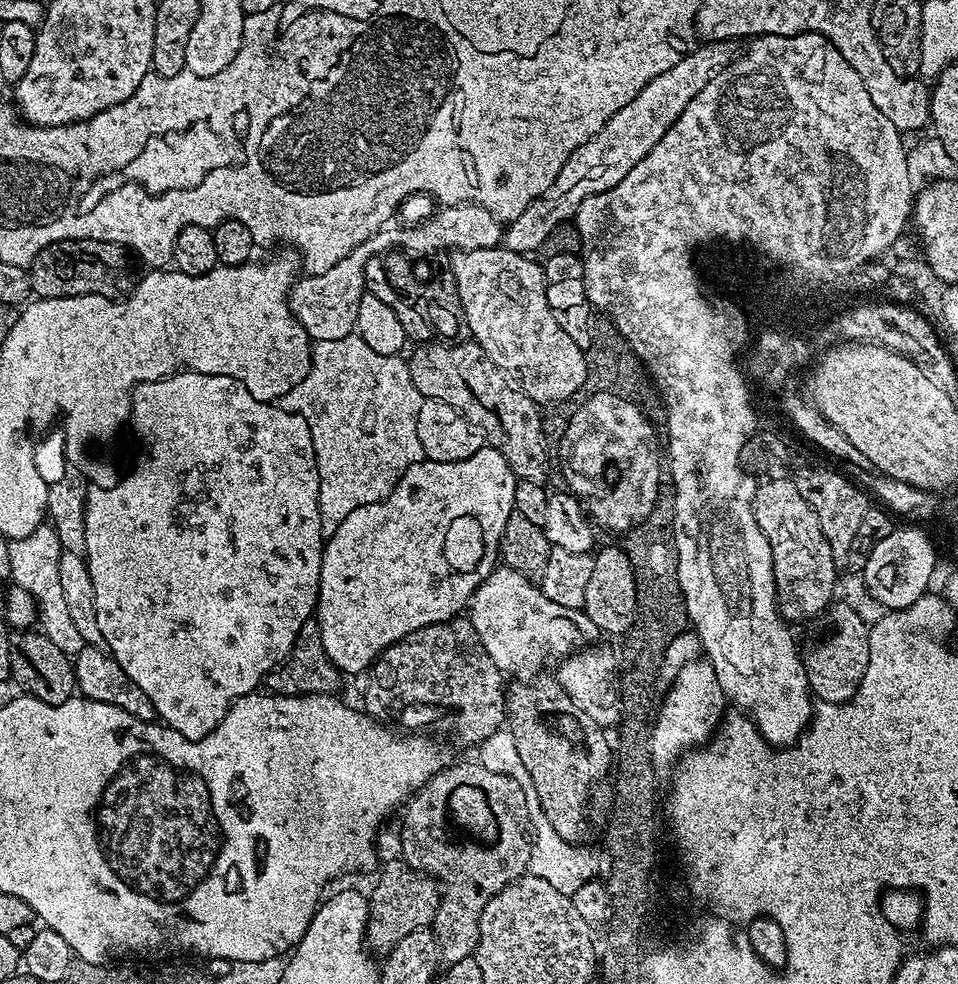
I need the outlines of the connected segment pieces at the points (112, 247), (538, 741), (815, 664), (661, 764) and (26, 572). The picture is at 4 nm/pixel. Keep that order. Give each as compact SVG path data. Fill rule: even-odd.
M68 240L46 246L27 267L32 291L37 297L70 298L71 296L119 297L133 287L134 276L128 273L128 256L123 244L101 240Z
M552 678L543 680L512 682L507 685L506 724L514 736L515 745L518 746L519 757L530 774L530 781L537 790L546 818L562 838L580 842L588 832L588 795L592 792L592 784L598 783L613 767L614 748L611 743L608 745L609 733L574 706L562 685Z
M833 603L832 633L824 644L812 648L803 657L804 668L808 671L808 686L817 701L825 704L845 704L858 690L870 662L869 625L848 604Z
M699 658L690 661L682 666L681 670L667 685L668 693L664 696L664 701L660 704L660 713L655 713L651 721L651 746L652 761L657 769L668 768L691 744L704 744L708 740L708 735L716 728L716 723L720 720L720 715L724 712L726 701L722 686L718 686L718 678L714 674L714 666L706 658Z
M45 522L34 530L34 534L26 534L26 538L8 541L10 550L11 583L31 594L36 603L38 613L38 628L44 633L62 654L70 658L76 657L84 649L85 642L82 634L74 626L70 618L70 609L66 607L66 598L62 594L62 581L58 578L58 562L62 551L58 542L58 534L52 529L51 524Z

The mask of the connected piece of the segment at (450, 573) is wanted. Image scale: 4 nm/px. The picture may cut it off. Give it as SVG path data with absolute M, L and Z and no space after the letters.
M487 446L479 448L474 454L470 454L470 458L462 462L434 462L425 458L410 466L406 474L402 474L398 486L394 486L394 490L385 500L374 502L370 506L358 506L358 510L350 510L350 514L340 519L340 523L331 529L332 536L330 532L324 546L314 619L320 623L322 646L326 646L326 654L330 662L334 662L334 666L340 669L341 673L367 673L379 658L380 652L389 648L394 642L406 638L406 634L459 617L467 609L472 603L472 596L478 590L478 586L491 574L493 568L497 567L502 530L506 530L506 518L510 518L510 514L516 507L514 502L516 482L516 476L510 470L506 458L502 458L502 454L496 448Z

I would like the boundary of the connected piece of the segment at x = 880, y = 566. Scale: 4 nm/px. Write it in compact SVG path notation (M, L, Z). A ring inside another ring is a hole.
M893 527L891 534L882 538L868 552L868 561L862 573L868 592L884 610L908 608L929 591L928 583L936 572L936 548L923 532L923 527Z

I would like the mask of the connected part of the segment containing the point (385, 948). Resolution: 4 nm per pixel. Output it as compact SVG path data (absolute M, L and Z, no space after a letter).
M395 859L381 870L368 896L366 944L376 954L386 954L395 944L402 942L406 934L414 934L414 930L429 927L440 905L442 889L439 883L423 872L415 872L403 859Z

